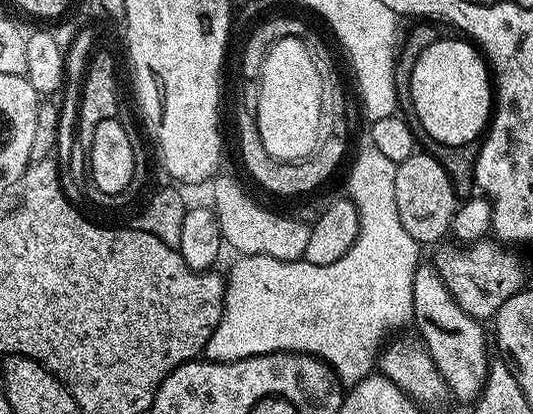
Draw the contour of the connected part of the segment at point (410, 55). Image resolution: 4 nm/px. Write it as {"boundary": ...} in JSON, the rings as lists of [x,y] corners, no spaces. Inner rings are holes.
{"boundary":[[[416,26],[408,35],[403,35],[402,45],[399,47],[396,55],[396,67],[394,68],[394,88],[396,89],[396,104],[399,113],[406,120],[406,124],[410,124],[410,128],[416,137],[416,145],[421,151],[431,154],[434,160],[438,160],[438,164],[442,164],[442,168],[446,172],[446,176],[450,176],[450,184],[454,188],[457,199],[465,200],[473,197],[474,187],[476,186],[476,161],[480,155],[480,147],[476,142],[467,142],[461,146],[451,146],[450,144],[442,144],[438,140],[434,140],[434,136],[430,136],[430,132],[426,132],[426,128],[422,128],[422,120],[418,120],[418,116],[414,112],[414,104],[412,103],[412,73],[414,72],[414,64],[418,64],[418,56],[422,56],[422,52],[426,52],[426,48],[430,48],[430,44],[440,41],[442,37],[441,27],[436,26]]]}

